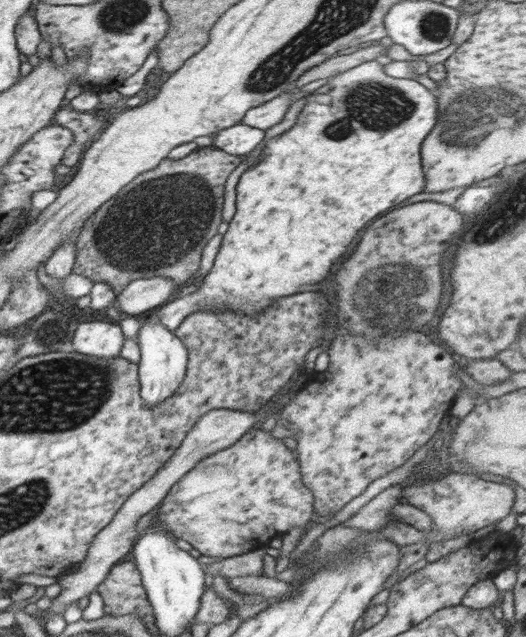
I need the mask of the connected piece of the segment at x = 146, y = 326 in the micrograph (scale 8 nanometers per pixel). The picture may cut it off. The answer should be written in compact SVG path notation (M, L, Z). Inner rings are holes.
M154 318L142 322L136 339L141 352L138 363L139 395L147 406L157 406L170 398L182 384L186 374L189 352L173 331L168 330L164 324L160 324Z

